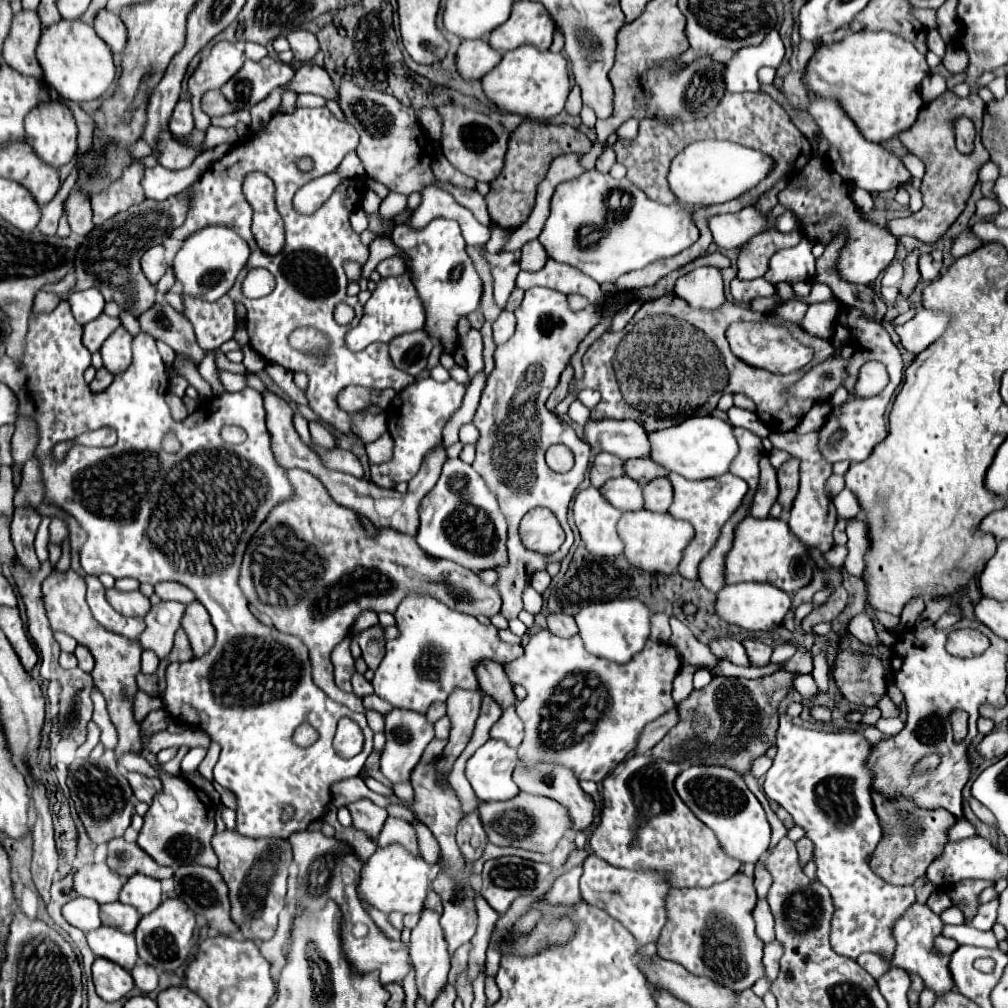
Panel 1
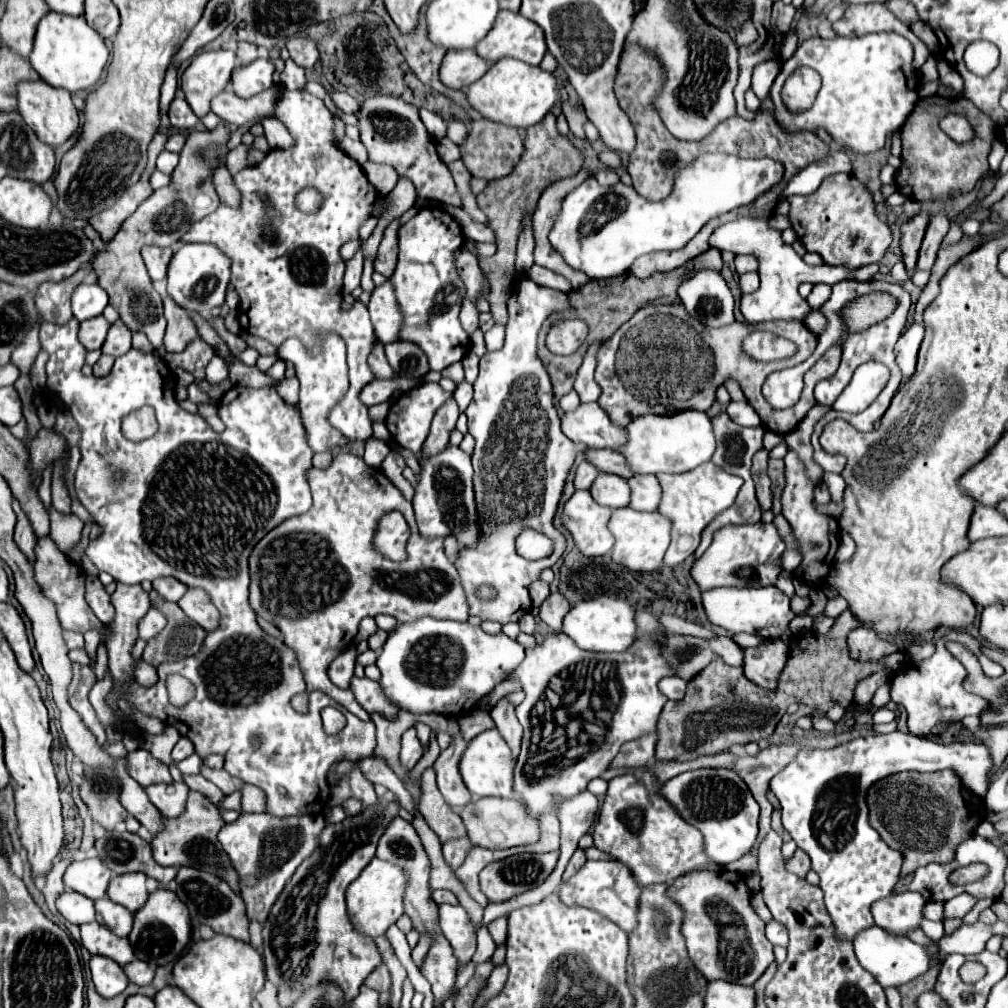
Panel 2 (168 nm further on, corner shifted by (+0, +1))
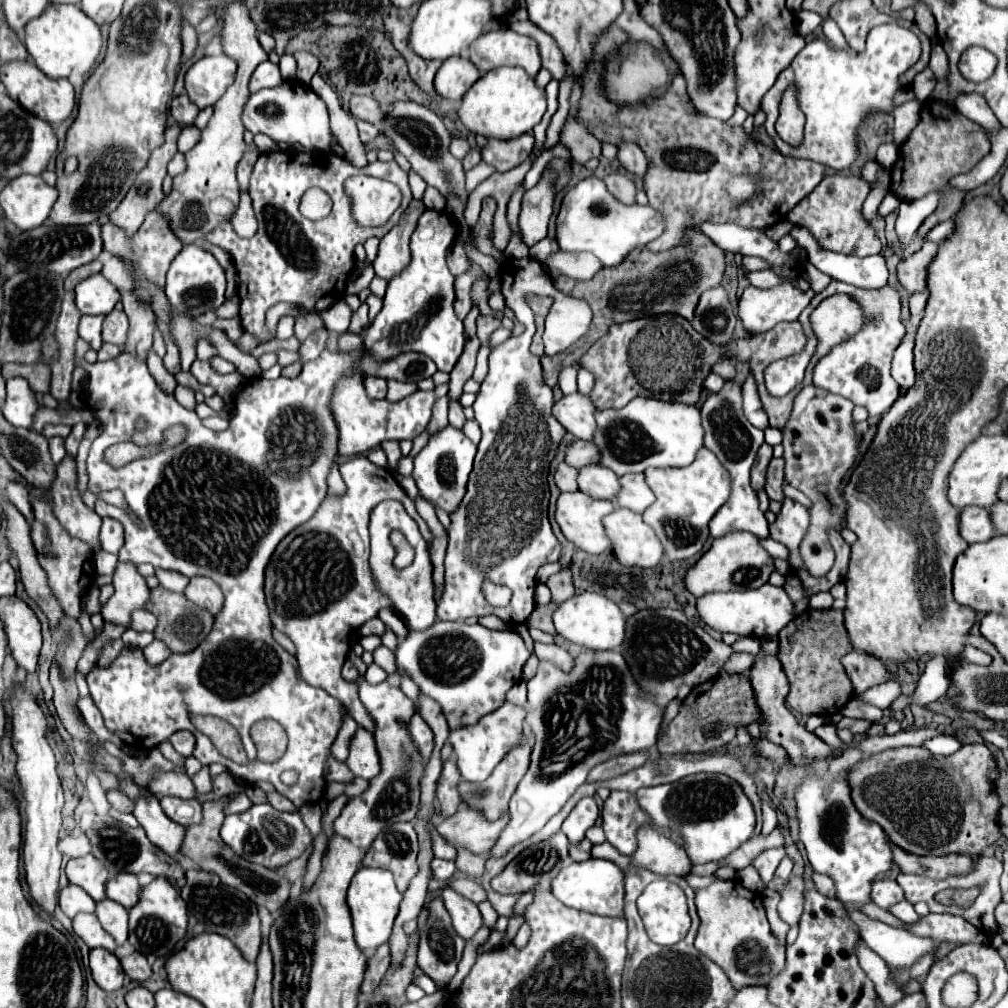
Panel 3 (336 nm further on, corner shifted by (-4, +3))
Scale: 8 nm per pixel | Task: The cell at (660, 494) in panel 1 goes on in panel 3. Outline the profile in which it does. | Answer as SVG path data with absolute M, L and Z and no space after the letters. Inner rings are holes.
M626 474L620 478L622 490L616 498L616 504L622 508L630 508L634 512L644 512L654 502L654 492L646 486L644 474Z

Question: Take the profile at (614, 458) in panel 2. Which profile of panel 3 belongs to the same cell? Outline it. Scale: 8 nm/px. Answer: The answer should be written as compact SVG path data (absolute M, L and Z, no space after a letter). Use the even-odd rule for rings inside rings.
M576 440L566 452L566 464L574 468L582 468L588 464L600 464L598 458L602 456L598 454L598 448L594 446L594 442L584 442L584 440Z

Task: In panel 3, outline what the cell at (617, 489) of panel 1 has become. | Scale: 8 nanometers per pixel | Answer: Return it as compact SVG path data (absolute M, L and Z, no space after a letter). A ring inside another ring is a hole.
M602 464L580 468L578 486L584 494L598 500L616 500L618 496L618 476L612 470L606 470Z

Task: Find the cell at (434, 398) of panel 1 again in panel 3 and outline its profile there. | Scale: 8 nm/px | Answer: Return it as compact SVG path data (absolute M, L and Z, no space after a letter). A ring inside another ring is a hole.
M350 370L348 376L340 378L328 410L334 416L334 422L338 426L338 454L342 456L354 456L362 454L374 446L378 446L384 440L414 440L418 434L422 434L432 418L432 406L436 402L434 390L418 390L400 402L388 402L388 400L372 400L368 398L364 390L364 382L360 374Z

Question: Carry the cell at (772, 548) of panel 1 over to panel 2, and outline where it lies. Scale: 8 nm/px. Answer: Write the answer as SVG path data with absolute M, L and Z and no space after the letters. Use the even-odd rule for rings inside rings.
M742 524L718 530L714 534L714 542L710 548L694 562L690 574L698 588L712 590L718 586L734 586L734 588L758 588L758 586L772 586L778 578L780 570L780 554L786 550L784 540L780 538L774 524ZM720 550L720 556L718 556ZM730 550L730 552L728 552ZM726 560L726 564L718 564Z

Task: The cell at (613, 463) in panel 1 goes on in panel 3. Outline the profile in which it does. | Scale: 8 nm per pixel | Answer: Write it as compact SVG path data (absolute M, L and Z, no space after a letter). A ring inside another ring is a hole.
M560 464L556 470L556 486L560 488L560 492L576 492L578 490L578 468L572 468L568 464Z

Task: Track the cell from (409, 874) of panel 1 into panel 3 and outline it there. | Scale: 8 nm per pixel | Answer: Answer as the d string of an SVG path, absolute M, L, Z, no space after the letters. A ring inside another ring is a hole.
M360 868L356 876L350 882L348 888L348 908L352 914L354 924L354 938L362 950L376 950L378 946L386 944L392 932L392 922L398 914L398 904L402 900L402 894L396 890L394 876L390 870L384 868Z

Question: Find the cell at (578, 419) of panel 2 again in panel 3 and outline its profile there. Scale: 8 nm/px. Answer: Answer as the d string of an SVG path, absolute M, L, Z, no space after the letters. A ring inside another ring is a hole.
M580 392L568 394L562 400L558 400L552 408L554 418L576 438L580 440L592 440L596 422L594 422L596 406L590 402L588 396L582 396Z

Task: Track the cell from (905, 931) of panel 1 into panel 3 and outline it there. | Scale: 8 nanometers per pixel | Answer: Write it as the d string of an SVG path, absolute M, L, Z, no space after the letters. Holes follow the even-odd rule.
M876 880L870 896L872 896L872 902L884 910L888 910L888 906L894 906L894 904L906 900L906 896L896 880Z

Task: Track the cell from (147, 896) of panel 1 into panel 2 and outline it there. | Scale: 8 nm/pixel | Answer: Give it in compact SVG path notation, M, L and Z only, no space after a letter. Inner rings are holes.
M142 872L136 874L122 874L114 876L108 884L108 898L116 904L122 904L130 912L136 912L142 908L142 904L148 900L146 890L146 876Z

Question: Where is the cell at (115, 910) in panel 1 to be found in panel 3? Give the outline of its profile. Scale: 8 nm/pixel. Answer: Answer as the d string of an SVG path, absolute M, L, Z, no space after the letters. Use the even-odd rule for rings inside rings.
M100 900L96 904L96 916L118 944L124 944L128 938L128 910L114 900Z

